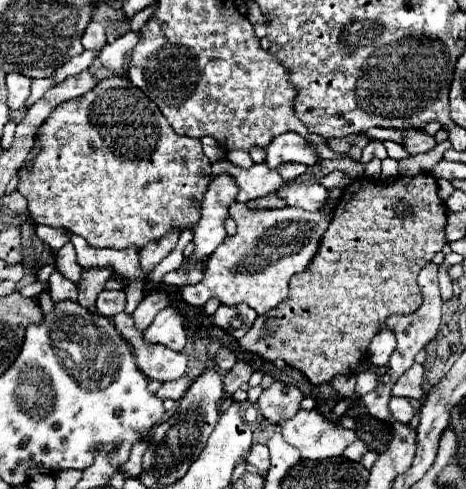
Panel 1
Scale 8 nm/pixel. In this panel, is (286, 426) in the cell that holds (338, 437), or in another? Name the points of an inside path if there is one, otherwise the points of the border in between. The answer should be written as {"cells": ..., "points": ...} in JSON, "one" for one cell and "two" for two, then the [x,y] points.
{"cells":"one","points":[[323,448],[299,438]]}

